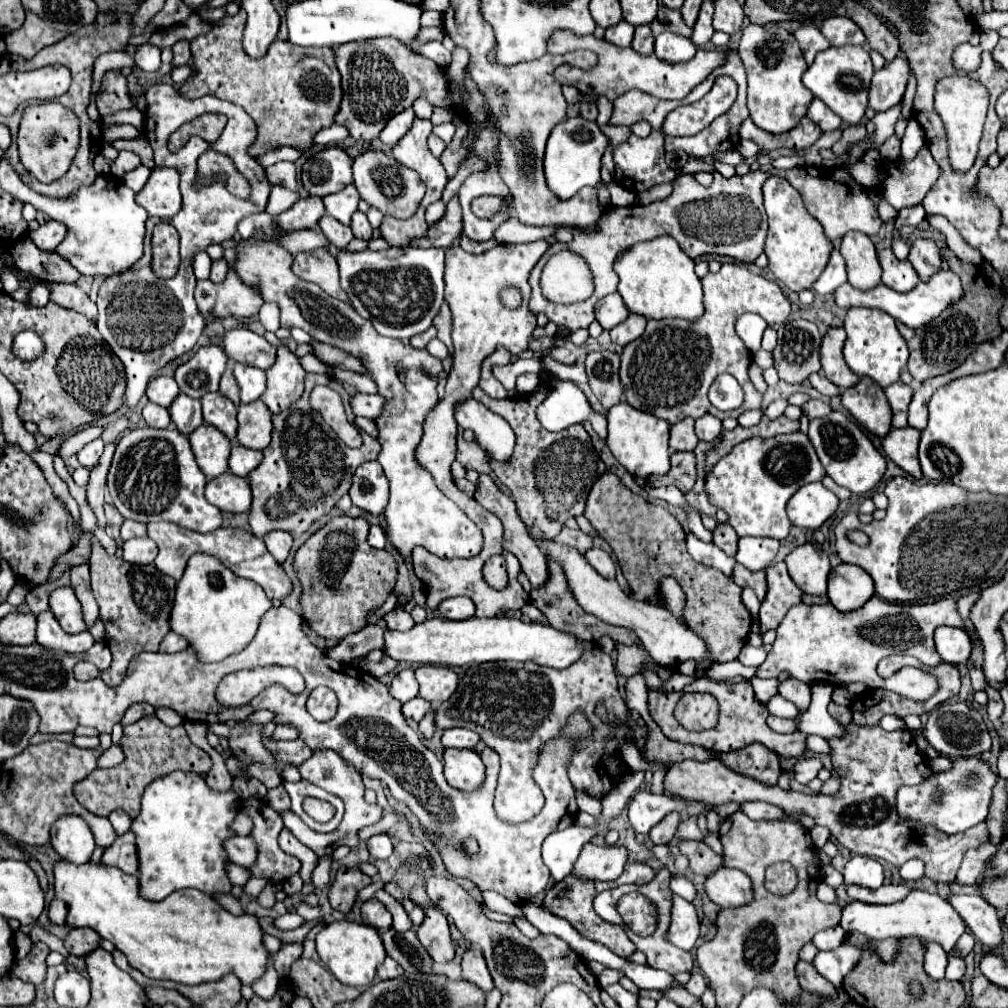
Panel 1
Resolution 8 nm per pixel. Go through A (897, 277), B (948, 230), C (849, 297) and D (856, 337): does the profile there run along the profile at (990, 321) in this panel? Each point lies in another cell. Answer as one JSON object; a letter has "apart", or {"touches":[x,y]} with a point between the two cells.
{"A":"apart","B":{"touches":[961,259]},"C":{"touches":[944,312]},"D":{"touches":[905,342]}}

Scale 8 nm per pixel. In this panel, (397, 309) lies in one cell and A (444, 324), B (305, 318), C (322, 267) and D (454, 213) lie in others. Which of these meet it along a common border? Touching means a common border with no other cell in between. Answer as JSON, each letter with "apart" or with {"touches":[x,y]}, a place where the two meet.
{"A":{"touches":[437,313]},"B":{"touches":[372,324]},"C":{"touches":[339,281]},"D":{"touches":[427,247]}}

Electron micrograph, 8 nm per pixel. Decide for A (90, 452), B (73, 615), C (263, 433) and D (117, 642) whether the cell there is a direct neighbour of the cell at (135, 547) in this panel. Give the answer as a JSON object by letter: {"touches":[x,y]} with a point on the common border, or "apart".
{"A":"apart","B":"apart","C":"apart","D":{"touches":[136,563]}}

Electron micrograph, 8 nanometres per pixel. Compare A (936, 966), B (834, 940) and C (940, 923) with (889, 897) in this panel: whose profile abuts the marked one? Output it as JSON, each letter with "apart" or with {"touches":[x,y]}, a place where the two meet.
{"A":"apart","B":"apart","C":{"touches":[883,904]}}

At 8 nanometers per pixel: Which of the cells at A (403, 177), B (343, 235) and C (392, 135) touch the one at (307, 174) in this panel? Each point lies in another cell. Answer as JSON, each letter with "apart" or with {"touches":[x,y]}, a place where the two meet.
{"A":{"touches":[351,170]},"B":"apart","C":"apart"}

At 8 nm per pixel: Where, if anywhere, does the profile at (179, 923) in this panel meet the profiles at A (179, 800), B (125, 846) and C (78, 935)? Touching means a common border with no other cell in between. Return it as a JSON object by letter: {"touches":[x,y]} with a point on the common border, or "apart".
{"A":{"touches":[170,893]},"B":{"touches":[118,869]},"C":{"touches":[96,931]}}

